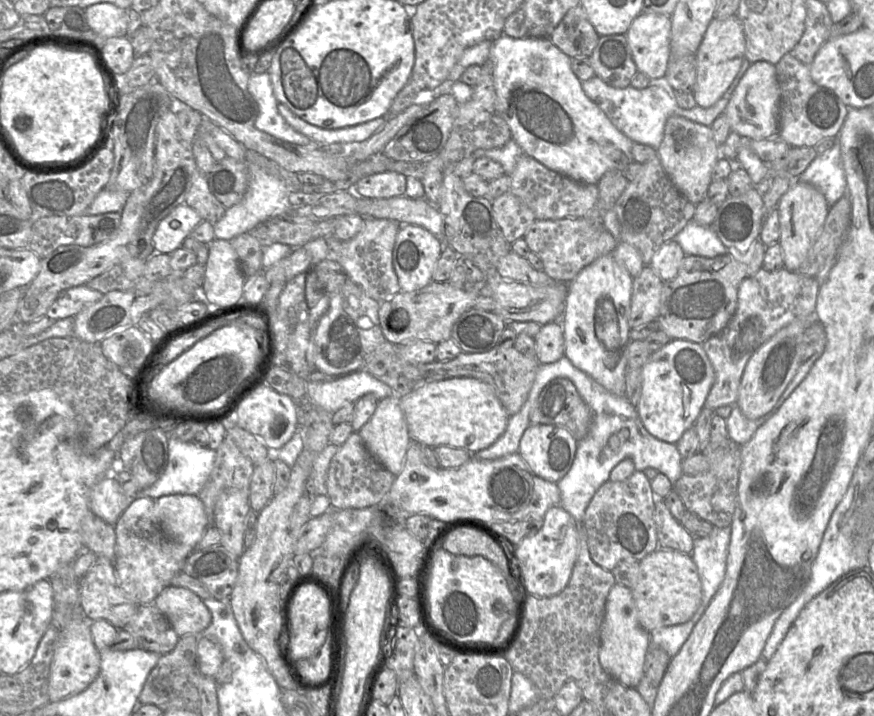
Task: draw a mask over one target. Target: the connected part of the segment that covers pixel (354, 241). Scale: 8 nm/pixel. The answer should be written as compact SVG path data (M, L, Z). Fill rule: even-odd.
M364 218L362 229L350 240L325 237L329 248L327 259L335 259L344 269L347 278L360 286L368 297L380 303L389 300L401 292L392 260L399 229L400 224L393 220Z

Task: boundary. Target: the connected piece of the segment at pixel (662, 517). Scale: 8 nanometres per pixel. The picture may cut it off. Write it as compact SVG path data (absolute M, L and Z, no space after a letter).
M654 495L654 521L657 529L658 546L691 555L694 537L673 517L664 499L665 497Z

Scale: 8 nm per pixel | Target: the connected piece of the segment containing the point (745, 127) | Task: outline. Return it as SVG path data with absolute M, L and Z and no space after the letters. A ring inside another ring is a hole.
M767 61L752 63L733 91L723 113L735 131L743 138L766 139L777 136L779 128L780 90L775 65Z

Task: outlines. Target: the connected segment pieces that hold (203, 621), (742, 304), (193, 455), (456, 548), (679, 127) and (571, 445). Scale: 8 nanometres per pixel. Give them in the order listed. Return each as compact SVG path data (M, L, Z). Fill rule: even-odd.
M165 587L155 598L154 604L179 638L200 635L211 623L211 614L202 600L185 588Z
M763 267L753 276L745 278L738 288L737 308L726 325L718 334L702 343L715 372L715 381L706 398L704 407L715 410L719 407L735 406L741 378L744 369L754 352L768 341L781 328L796 319L809 319L815 317L816 300L820 284L816 277L806 276L799 272L791 272L786 268L777 271L767 271Z
M173 430L165 432L168 440L168 463L163 475L137 497L149 497L156 500L169 495L196 495L200 493L213 469L216 450L200 447L192 441L183 442L173 436Z
M467 527L449 532L442 540L442 549L455 555L483 556L491 561L509 583L507 562L500 547L485 534Z
M670 116L665 123L664 137L657 149L661 165L679 192L697 205L705 199L712 182L712 170L721 156L710 126L693 122L682 116Z
M529 425L520 440L518 452L535 475L557 483L570 470L577 444L564 427Z

